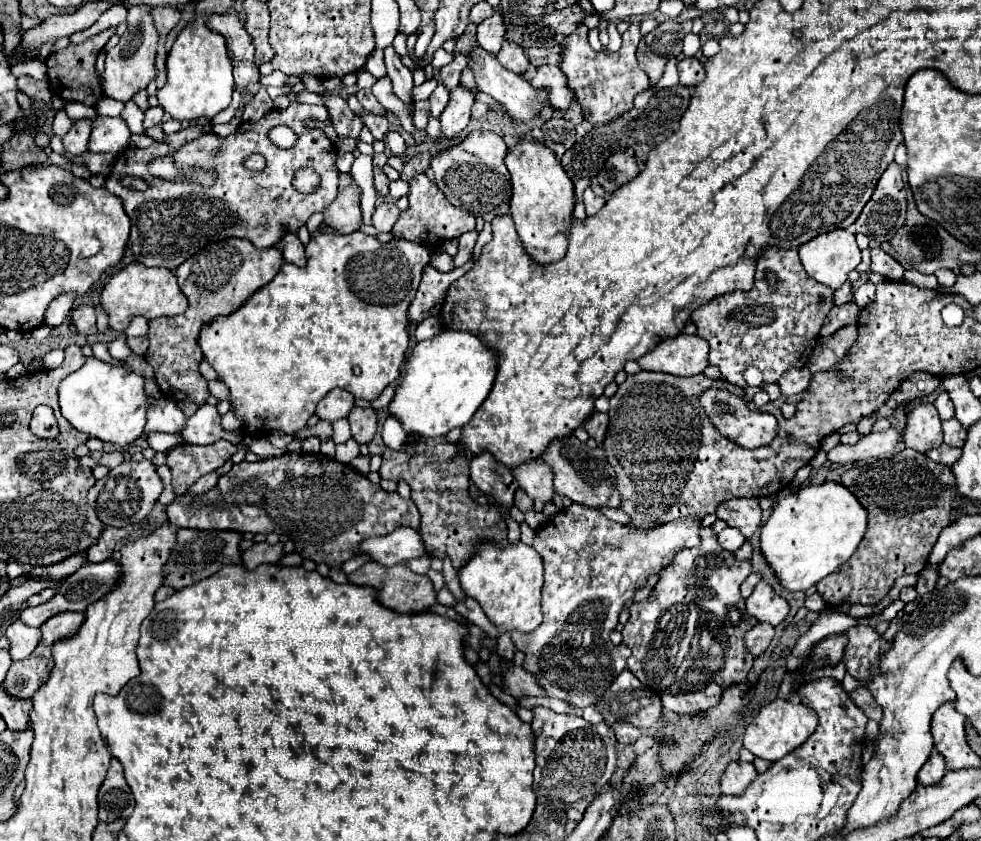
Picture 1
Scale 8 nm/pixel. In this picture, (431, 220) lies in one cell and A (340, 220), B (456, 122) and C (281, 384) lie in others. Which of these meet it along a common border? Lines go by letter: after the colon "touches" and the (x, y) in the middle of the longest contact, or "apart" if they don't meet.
A: apart
B: apart
C: touches (414, 242)

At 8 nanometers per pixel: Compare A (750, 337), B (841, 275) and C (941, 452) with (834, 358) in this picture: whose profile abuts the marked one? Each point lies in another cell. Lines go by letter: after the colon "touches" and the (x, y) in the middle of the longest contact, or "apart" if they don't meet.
A: touches (813, 351)
B: apart
C: apart

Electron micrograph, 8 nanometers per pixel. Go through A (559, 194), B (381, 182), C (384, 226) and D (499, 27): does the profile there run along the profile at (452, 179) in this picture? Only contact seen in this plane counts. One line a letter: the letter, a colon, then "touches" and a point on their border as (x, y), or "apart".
A: touches (510, 180)
B: apart
C: apart
D: apart

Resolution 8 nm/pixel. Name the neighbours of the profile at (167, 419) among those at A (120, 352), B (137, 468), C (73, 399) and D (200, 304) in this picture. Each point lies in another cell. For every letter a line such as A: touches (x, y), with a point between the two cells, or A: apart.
A: apart
B: apart
C: touches (146, 411)
D: touches (169, 398)

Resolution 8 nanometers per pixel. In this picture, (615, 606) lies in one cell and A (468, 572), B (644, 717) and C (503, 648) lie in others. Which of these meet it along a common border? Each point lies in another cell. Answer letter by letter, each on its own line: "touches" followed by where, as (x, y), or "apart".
A: touches (540, 595)
B: touches (610, 686)
C: touches (512, 641)

